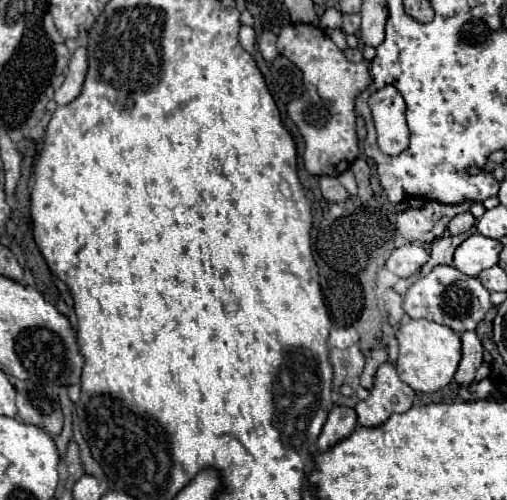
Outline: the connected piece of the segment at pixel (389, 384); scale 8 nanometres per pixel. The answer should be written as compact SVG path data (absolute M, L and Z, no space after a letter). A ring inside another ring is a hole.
M390 362L382 364L376 372L376 382L370 390L370 396L356 406L358 426L376 428L384 424L394 412L410 410L414 404L414 396L416 392L398 378L396 368ZM394 396L400 398L400 404L390 402Z

